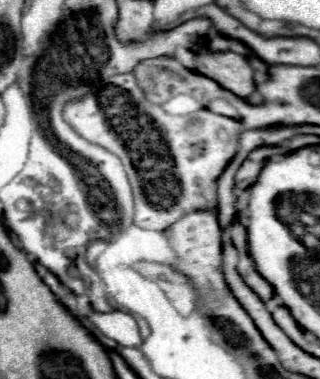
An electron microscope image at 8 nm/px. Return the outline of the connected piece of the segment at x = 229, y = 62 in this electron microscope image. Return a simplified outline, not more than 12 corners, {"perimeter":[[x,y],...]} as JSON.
{"perimeter":[[198,50],[196,70],[240,98],[254,86],[254,70],[236,52]]}

